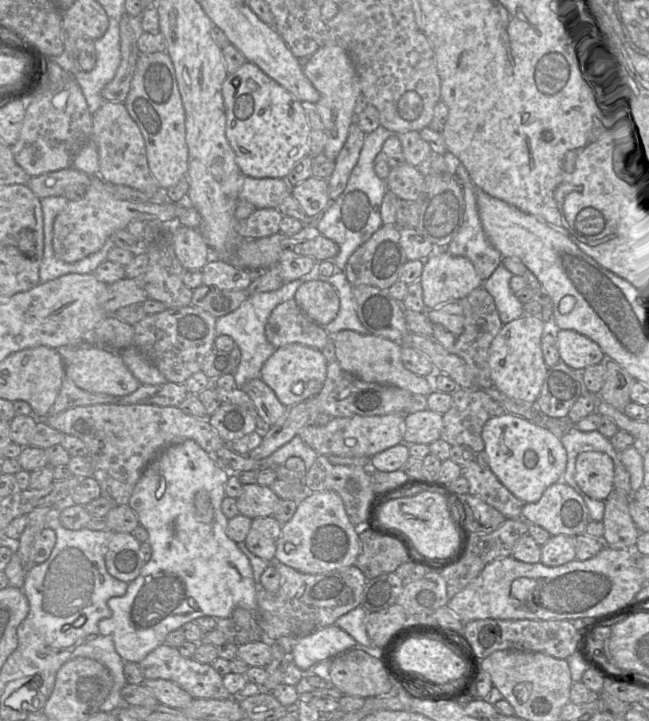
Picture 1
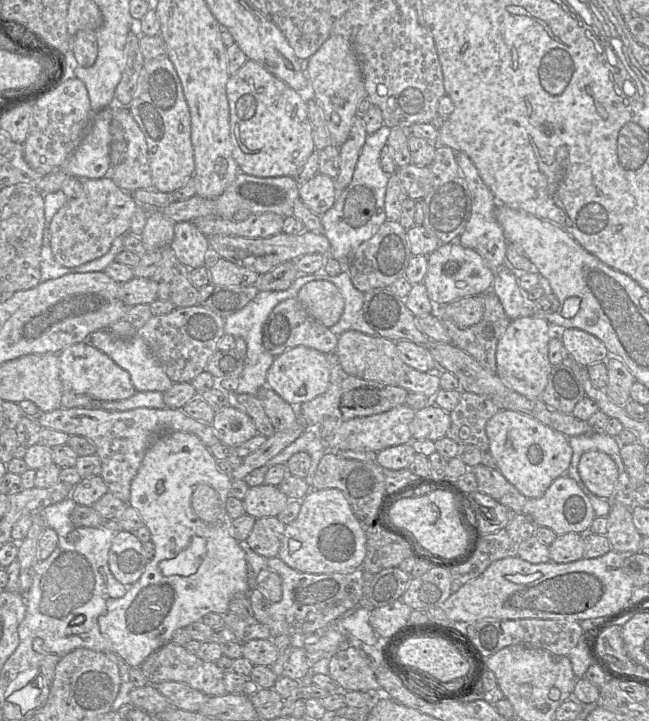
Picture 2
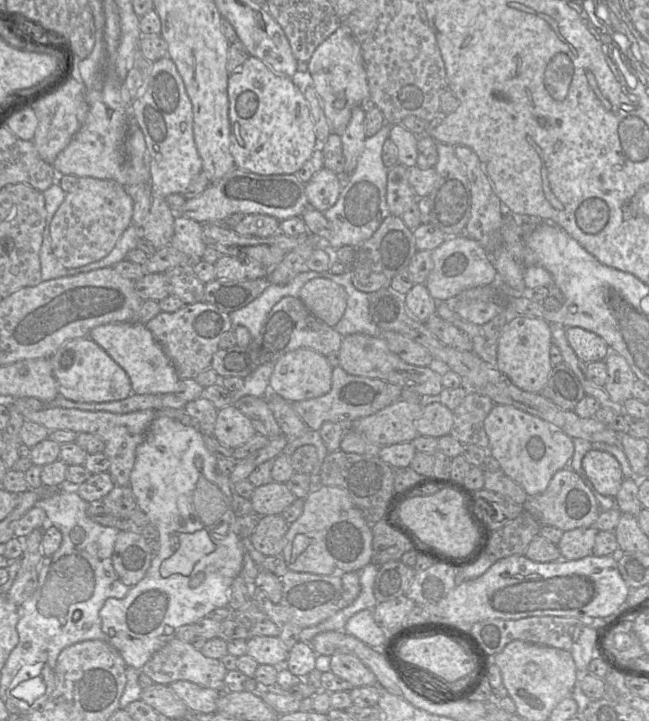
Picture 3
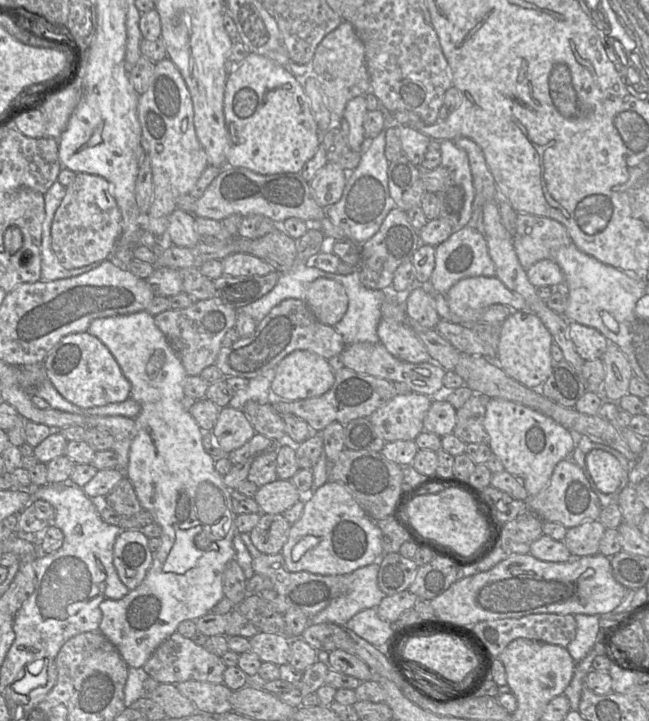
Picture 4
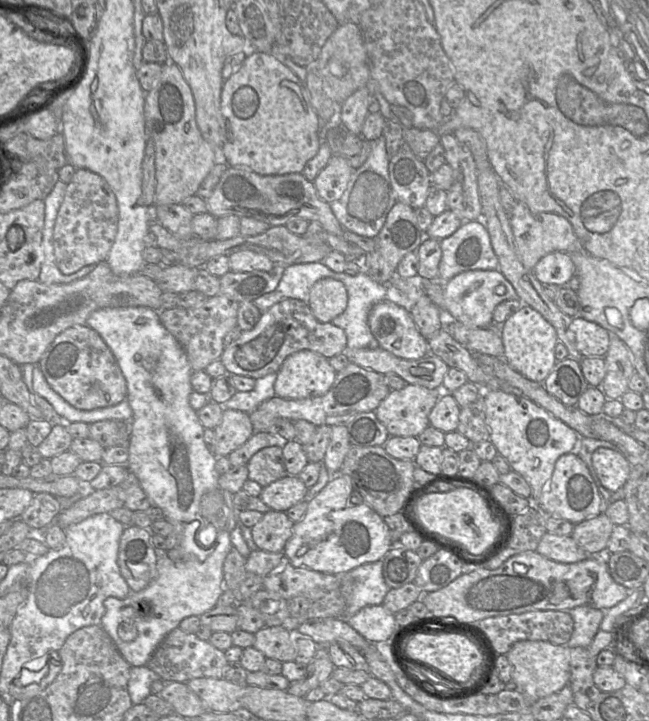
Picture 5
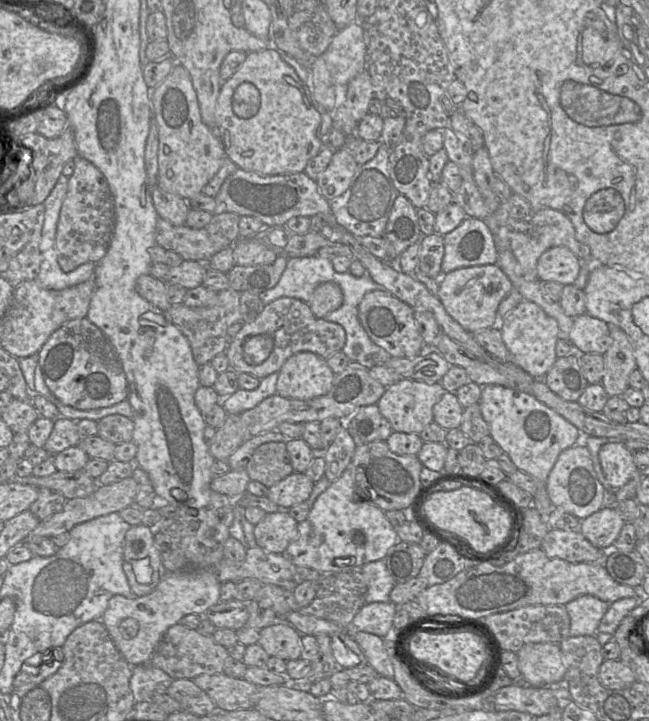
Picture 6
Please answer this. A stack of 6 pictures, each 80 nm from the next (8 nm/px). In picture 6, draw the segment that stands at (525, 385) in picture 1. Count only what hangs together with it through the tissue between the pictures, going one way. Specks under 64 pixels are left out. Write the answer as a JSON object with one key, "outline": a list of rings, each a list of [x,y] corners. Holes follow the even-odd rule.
{"outline":[[[523,300],[503,317],[502,338],[510,353],[510,361],[535,379],[543,379],[554,365],[556,343],[559,340],[559,326],[556,319],[536,303]]]}

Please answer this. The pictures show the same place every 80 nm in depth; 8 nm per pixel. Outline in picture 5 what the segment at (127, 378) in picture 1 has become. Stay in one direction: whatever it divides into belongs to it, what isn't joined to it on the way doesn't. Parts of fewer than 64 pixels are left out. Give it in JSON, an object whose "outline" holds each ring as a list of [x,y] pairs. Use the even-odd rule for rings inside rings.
{"outline":[[[87,324],[74,325],[56,336],[38,366],[50,387],[80,410],[93,410],[127,400],[127,383],[112,351]]]}

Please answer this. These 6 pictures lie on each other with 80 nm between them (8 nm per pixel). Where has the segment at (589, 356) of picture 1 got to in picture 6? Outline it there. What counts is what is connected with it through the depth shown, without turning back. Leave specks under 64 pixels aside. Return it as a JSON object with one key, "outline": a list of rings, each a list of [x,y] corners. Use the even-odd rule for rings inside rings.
{"outline":[[[586,313],[574,317],[569,341],[583,353],[598,353],[601,355],[612,344],[608,324]]]}

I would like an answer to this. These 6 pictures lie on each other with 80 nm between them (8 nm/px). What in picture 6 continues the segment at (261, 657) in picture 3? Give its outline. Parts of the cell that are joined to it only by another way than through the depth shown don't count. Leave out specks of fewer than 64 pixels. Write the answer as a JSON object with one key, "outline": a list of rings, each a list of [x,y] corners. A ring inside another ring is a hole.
{"outline":[[[277,621],[260,631],[258,644],[269,656],[285,661],[296,660],[301,656],[301,634],[289,623]]]}

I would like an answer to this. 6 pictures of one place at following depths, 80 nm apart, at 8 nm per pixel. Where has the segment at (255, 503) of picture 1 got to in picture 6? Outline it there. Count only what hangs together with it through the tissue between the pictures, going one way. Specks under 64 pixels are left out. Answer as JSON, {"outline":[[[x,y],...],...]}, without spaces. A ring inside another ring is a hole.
{"outline":[[[292,472],[273,486],[269,487],[267,497],[275,504],[291,508],[307,501],[314,482],[304,472]]]}

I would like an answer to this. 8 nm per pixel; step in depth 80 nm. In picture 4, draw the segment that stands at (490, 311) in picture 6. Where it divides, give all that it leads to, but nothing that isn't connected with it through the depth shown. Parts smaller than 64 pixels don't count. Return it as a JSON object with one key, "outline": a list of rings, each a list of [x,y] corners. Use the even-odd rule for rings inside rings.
{"outline":[[[496,276],[461,279],[449,289],[446,299],[451,312],[465,322],[480,322],[484,310],[493,304],[532,312],[523,297],[509,290]]]}

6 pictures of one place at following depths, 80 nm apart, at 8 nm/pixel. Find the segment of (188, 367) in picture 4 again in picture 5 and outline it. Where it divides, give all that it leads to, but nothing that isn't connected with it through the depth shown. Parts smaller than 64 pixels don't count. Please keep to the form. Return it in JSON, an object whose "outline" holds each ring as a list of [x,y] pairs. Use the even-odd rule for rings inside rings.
{"outline":[[[218,294],[190,308],[174,307],[158,312],[160,322],[181,345],[195,372],[204,370],[210,363],[220,359],[225,348],[224,337],[237,325],[238,308],[238,302]]]}

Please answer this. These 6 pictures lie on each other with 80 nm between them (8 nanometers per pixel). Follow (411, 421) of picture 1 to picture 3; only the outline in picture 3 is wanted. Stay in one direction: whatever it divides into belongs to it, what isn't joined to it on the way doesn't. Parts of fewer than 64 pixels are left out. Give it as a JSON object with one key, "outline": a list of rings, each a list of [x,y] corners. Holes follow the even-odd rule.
{"outline":[[[423,397],[425,403],[416,421],[419,435],[440,438],[450,434],[453,425],[453,411],[439,402],[439,397]]]}

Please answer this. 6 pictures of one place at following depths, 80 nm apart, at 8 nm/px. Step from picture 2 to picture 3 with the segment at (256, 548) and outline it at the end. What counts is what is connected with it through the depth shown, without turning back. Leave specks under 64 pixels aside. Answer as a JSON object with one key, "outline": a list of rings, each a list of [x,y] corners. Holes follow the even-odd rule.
{"outline":[[[282,515],[261,516],[249,539],[254,548],[264,556],[280,555],[285,546],[288,527],[289,524]]]}

